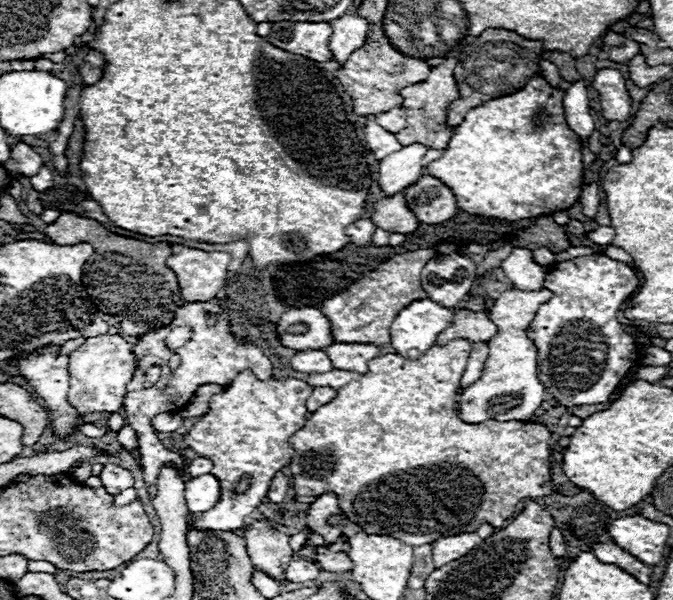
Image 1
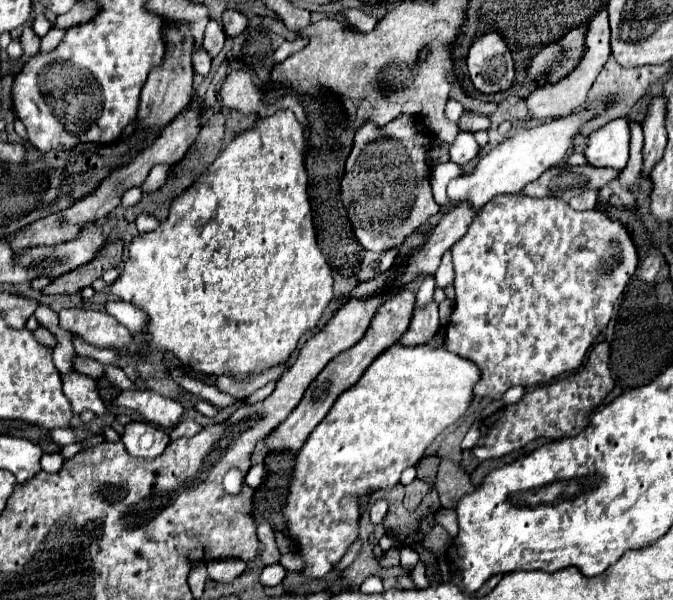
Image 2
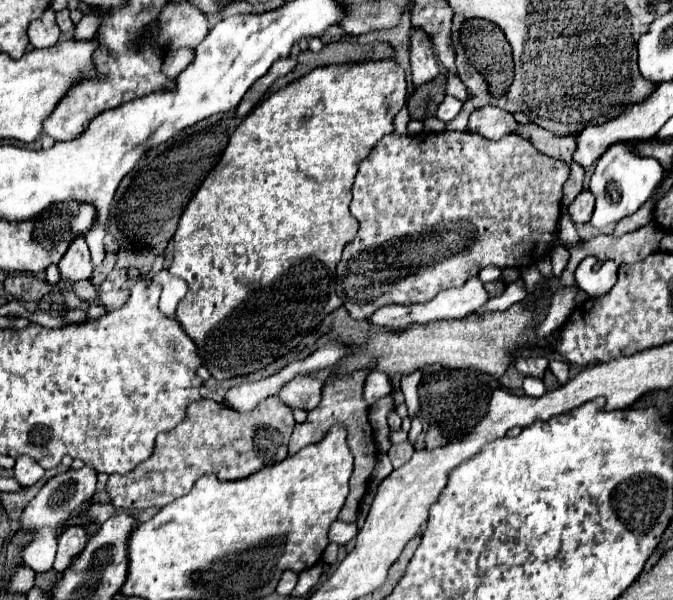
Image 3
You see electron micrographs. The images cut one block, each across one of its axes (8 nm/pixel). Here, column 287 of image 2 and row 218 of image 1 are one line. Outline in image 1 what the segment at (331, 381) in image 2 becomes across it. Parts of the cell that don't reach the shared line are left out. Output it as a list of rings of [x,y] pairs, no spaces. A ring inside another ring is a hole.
[[[422,176],[420,184],[414,184],[404,194],[410,210],[424,224],[440,224],[456,216],[456,196],[452,190],[434,176]]]

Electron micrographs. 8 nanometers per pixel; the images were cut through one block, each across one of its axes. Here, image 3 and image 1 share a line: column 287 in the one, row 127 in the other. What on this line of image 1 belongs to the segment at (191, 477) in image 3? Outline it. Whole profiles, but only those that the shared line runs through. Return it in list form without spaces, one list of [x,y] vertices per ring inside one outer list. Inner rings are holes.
[[[448,58],[444,64],[434,66],[428,80],[406,86],[400,90],[400,94],[404,96],[404,112],[406,112],[406,128],[402,132],[396,134],[396,138],[400,140],[402,146],[408,144],[426,144],[428,148],[446,148],[448,140],[452,138],[456,126],[446,126],[446,110],[450,106],[450,102],[460,98],[458,92],[458,84],[454,80],[454,68],[456,68],[456,58]]]

